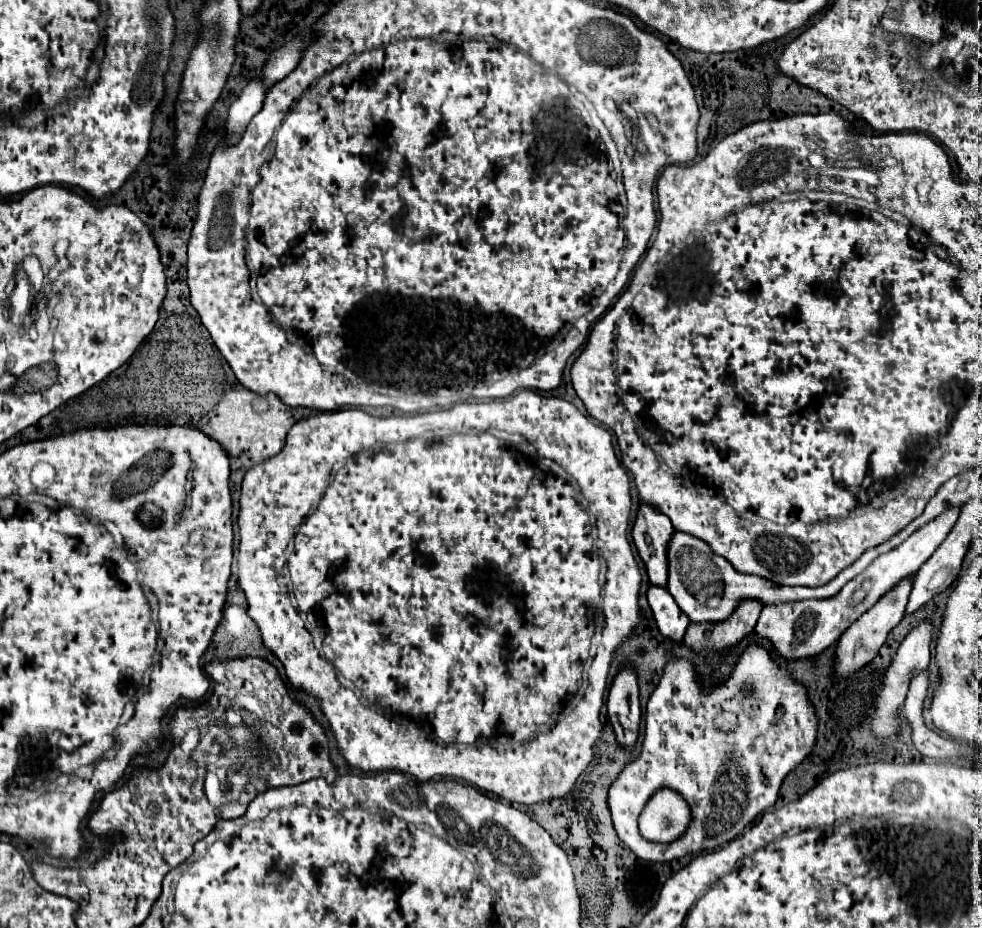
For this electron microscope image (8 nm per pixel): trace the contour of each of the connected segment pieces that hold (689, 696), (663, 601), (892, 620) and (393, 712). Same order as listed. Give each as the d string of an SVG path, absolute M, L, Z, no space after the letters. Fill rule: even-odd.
M746 644L736 658L732 674L722 684L700 682L694 662L688 658L672 656L666 662L660 682L650 694L646 712L646 732L642 740L642 752L638 758L630 760L608 790L608 808L612 812L612 822L618 838L642 860L650 862L670 862L686 854L714 850L726 842L738 838L744 828L764 810L772 808L782 780L792 772L814 748L818 736L818 714L810 702L808 688L792 678L792 674L780 666L772 652L758 644ZM722 712L734 712L738 726L732 732L722 732L716 726L716 716ZM660 788L670 788L678 792L690 806L692 820L686 832L674 842L650 842L638 830L638 818L652 794Z
M650 584L648 592L646 592L648 604L654 612L654 618L658 622L658 628L664 636L672 638L672 640L682 640L686 626L688 626L688 616L676 606L672 594L668 594L668 588L664 586L656 586Z
M914 574L908 578L902 578L892 590L888 590L870 610L866 610L840 638L838 642L838 650L836 650L836 676L850 676L854 674L858 668L866 666L878 652L878 648L884 644L888 632L902 620L906 604L908 604L908 596L912 590L912 582L914 582Z
M520 390L518 394L510 396L510 398L504 398L504 400L490 400L490 402L468 402L468 404L456 404L448 410L430 410L427 412L422 412L422 414L412 414L412 416L390 416L388 418L378 418L378 416L370 416L366 414L364 410L360 410L361 407L366 406L352 406L358 408L350 408L350 410L338 410L338 412L322 412L318 416L310 416L306 420L300 420L296 422L290 432L288 432L288 438L286 438L286 444L284 444L284 450L280 450L280 454L268 458L268 462L260 462L260 466L252 466L246 474L244 474L244 480L242 480L242 496L240 496L240 514L238 514L238 528L240 528L240 554L238 554L238 582L240 582L240 588L244 590L246 594L246 600L248 600L248 614L250 618L258 624L260 632L262 632L262 640L264 640L264 646L270 648L282 662L284 670L286 670L286 676L288 680L292 682L294 688L302 688L314 696L320 698L322 702L322 710L324 710L324 716L328 718L330 722L330 728L338 740L338 748L342 752L342 756L354 766L354 768L360 768L364 772L380 772L380 770L400 770L400 772L408 772L412 774L418 782L426 782L434 776L450 776L450 778L456 778L456 780L462 780L466 784L472 784L472 786L478 786L480 790L486 790L486 792L492 792L492 794L498 794L500 798L508 800L508 802L518 802L518 804L536 804L536 802L546 802L550 798L560 798L560 796L566 796L570 790L572 790L572 784L576 782L576 778L580 776L580 772L590 764L592 760L592 744L596 742L596 738L600 736L600 708L602 708L602 692L606 690L606 678L608 678L608 668L610 668L610 660L612 660L612 650L626 638L634 632L636 624L638 624L638 614L640 614L640 608L638 608L638 588L640 588L640 570L638 570L638 564L634 560L634 554L632 554L632 548L630 548L630 542L628 542L628 536L626 536L626 530L628 530L628 516L630 516L630 482L628 482L628 474L626 470L620 466L618 458L616 458L616 453L613 446L613 435L612 432L600 424L596 424L594 420L586 418L574 404L562 400L562 398L546 398L546 396L540 396L538 392L534 390ZM488 430L504 430L508 432L510 436L520 436L524 440L518 440L518 442L512 442L512 440L502 440L502 438L496 438L494 434L490 434ZM558 466L562 466L580 486L584 498L588 500L588 506L590 506L590 512L596 516L596 528L598 528L598 540L596 540L596 546L600 550L600 556L606 560L608 564L608 572L606 572L606 584L604 584L604 628L600 632L600 636L596 638L596 656L592 660L592 666L588 670L588 688L584 692L584 698L580 700L580 704L570 710L570 714L562 718L564 714L564 706L572 700L572 696L578 692L580 688L580 682L582 682L582 668L584 668L584 662L588 658L588 652L590 652L590 638L592 638L592 632L596 628L594 620L596 620L596 614L600 610L600 584L598 584L598 560L592 560L592 536L590 536L590 518L582 506L582 500L580 500L580 494L576 492L576 488L572 486L570 480L558 476L554 470L560 470ZM426 520L432 522L432 528L430 534L426 530ZM318 630L320 638L322 638L322 652L316 648L314 644L314 632ZM400 716L408 716L412 720L406 718L406 722L400 722ZM498 728L504 728L504 734L510 736L514 742L522 742L522 746L514 748L514 750L496 750L492 746L484 746L484 748L477 748L478 738L480 736L492 736L496 734ZM530 734L538 734L534 736L532 740L528 738Z

